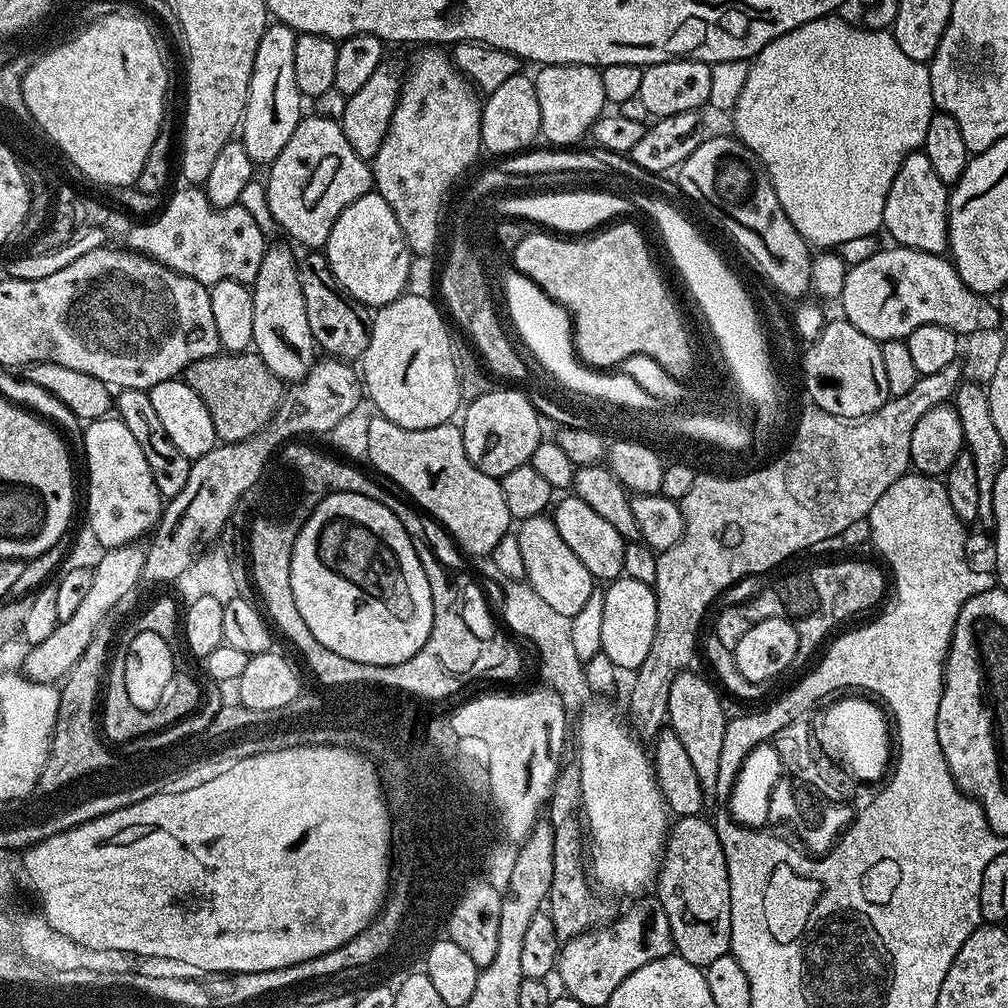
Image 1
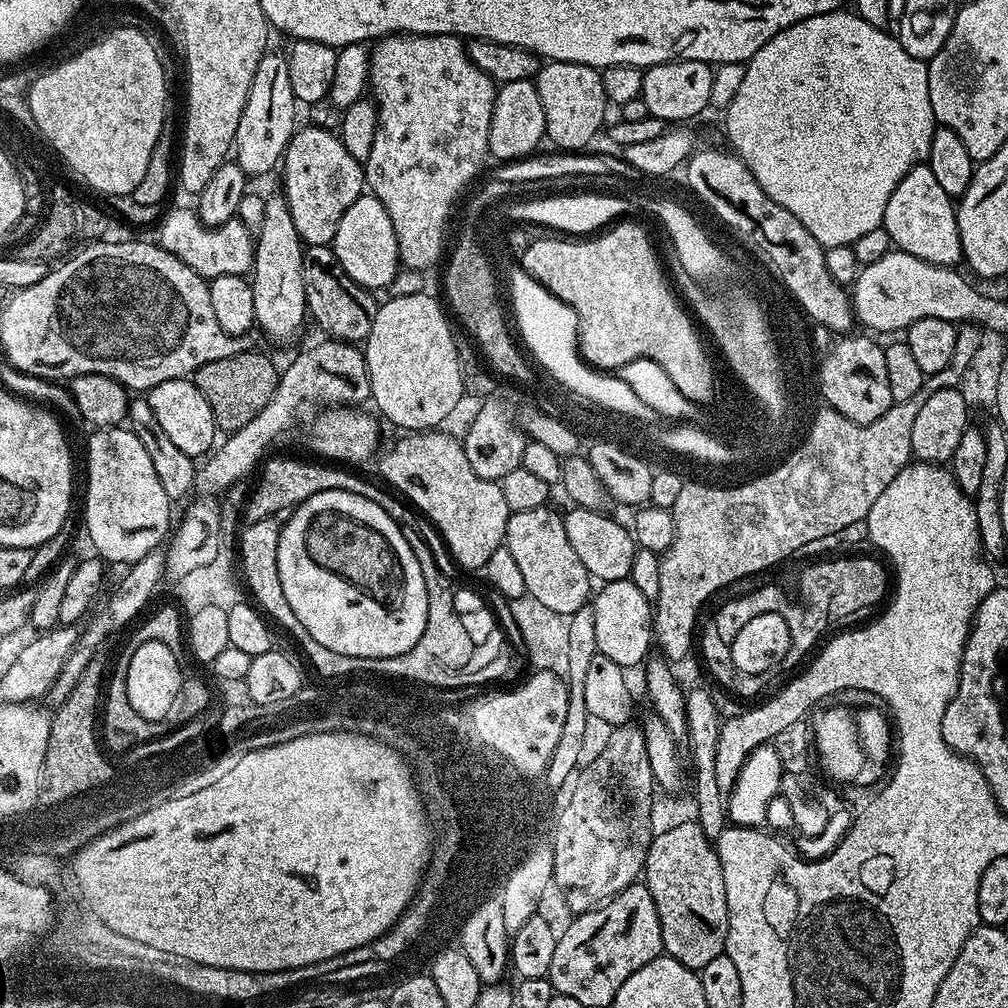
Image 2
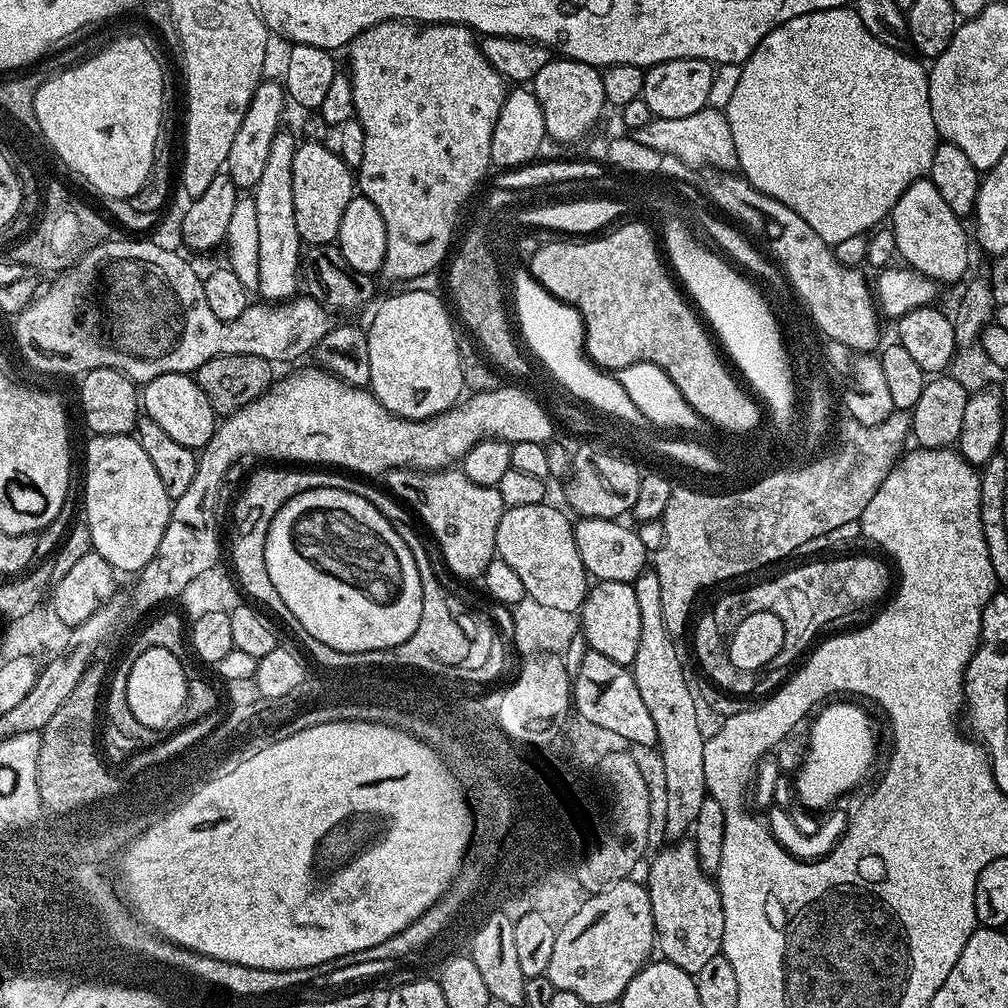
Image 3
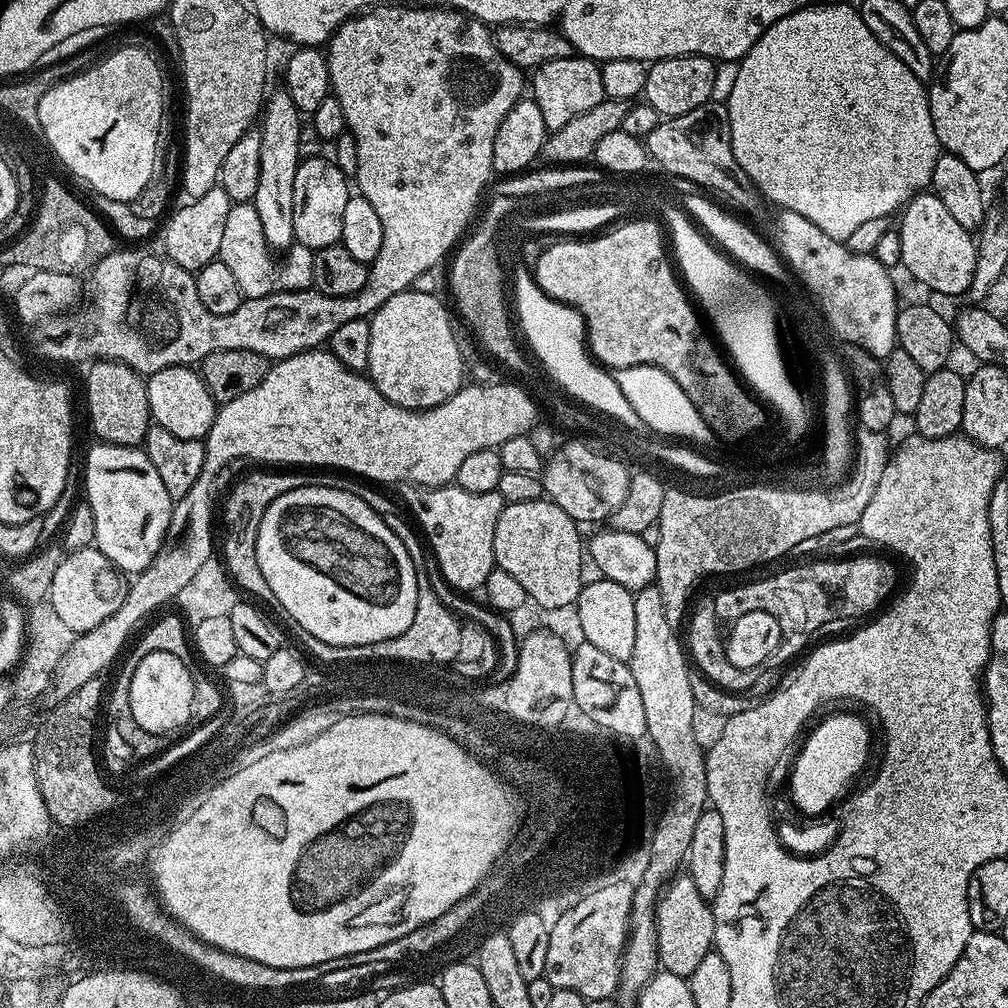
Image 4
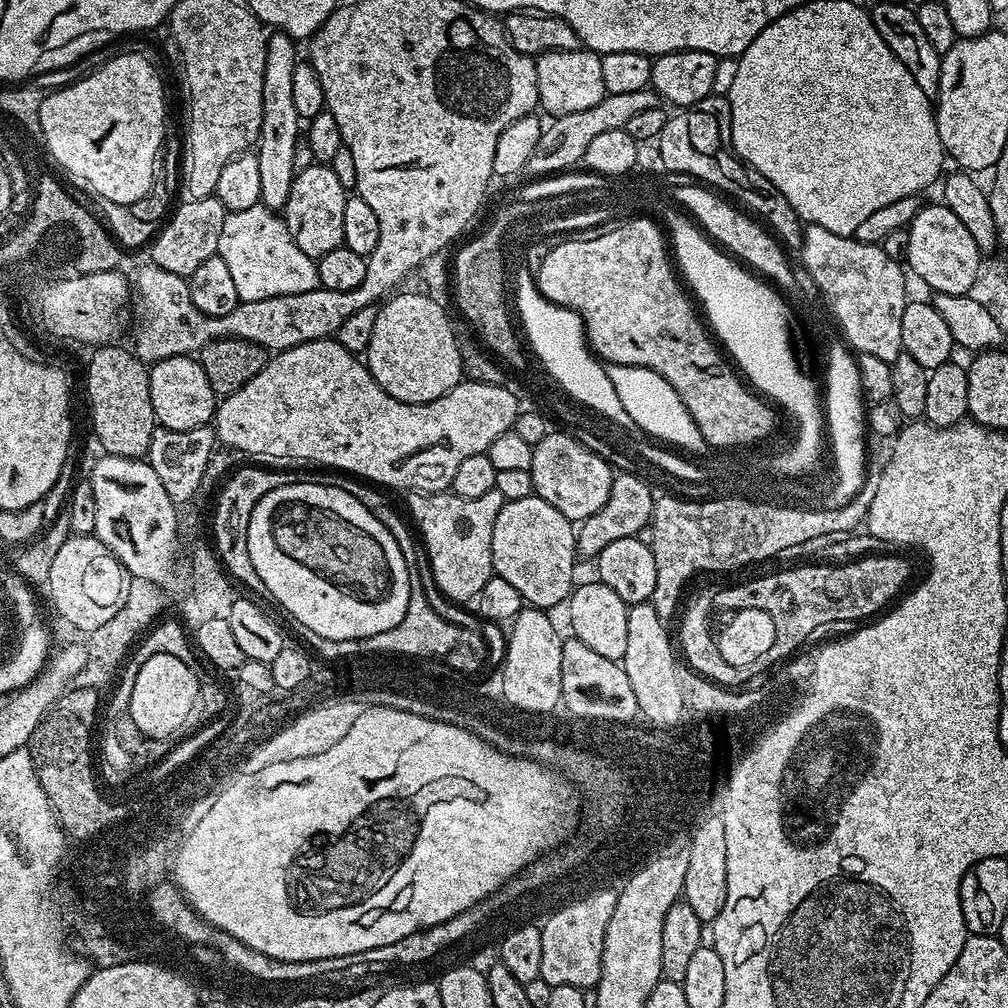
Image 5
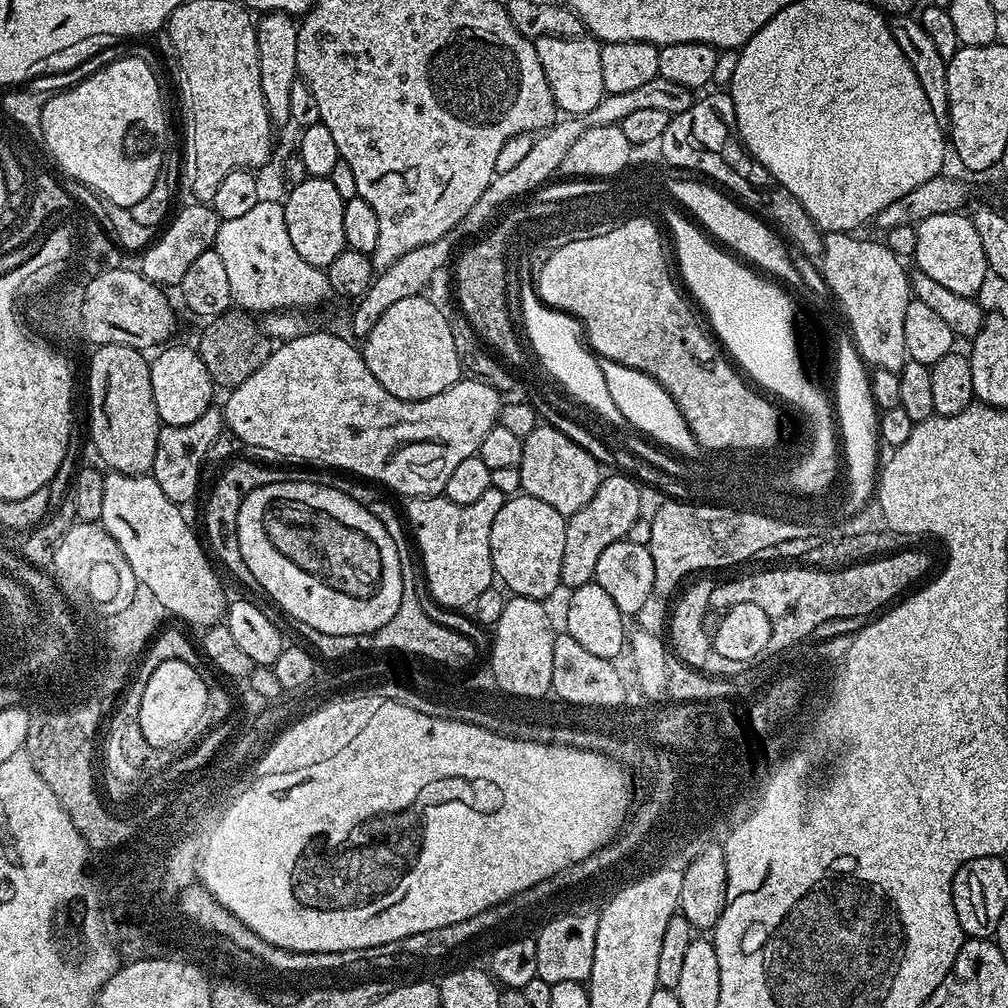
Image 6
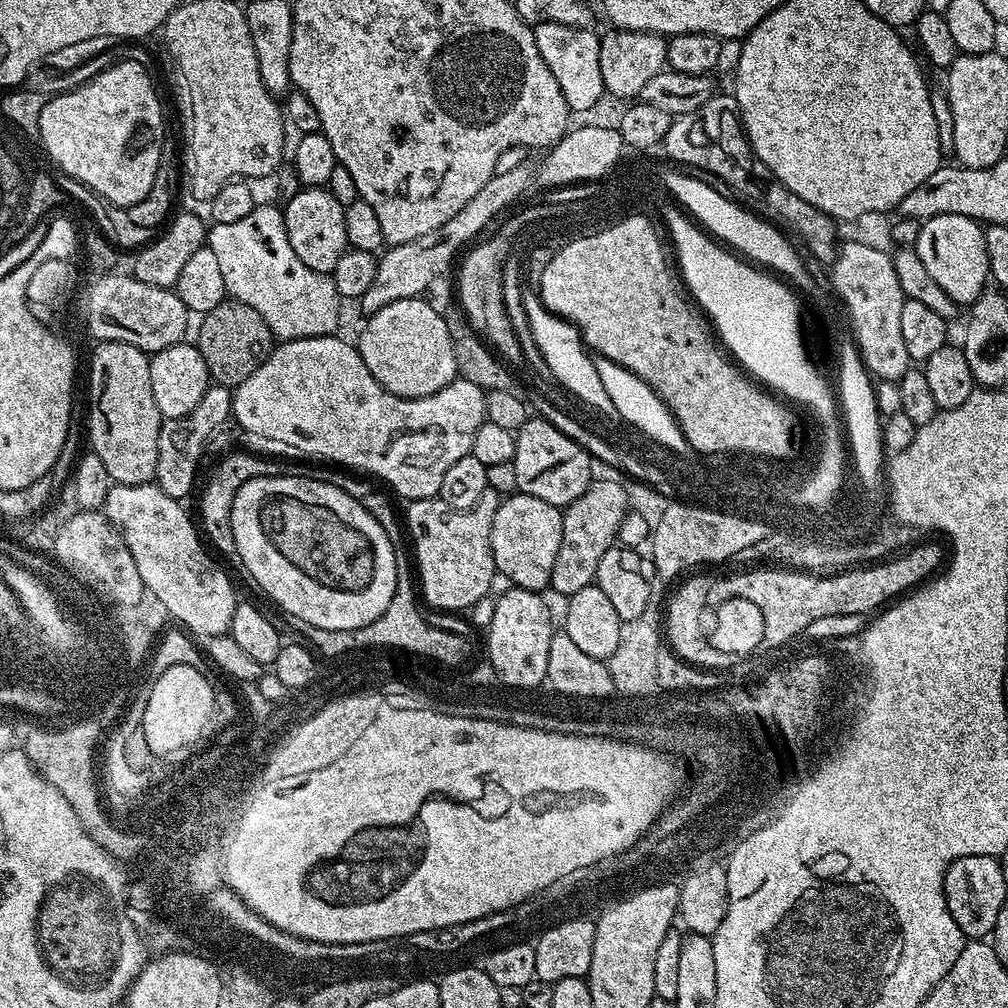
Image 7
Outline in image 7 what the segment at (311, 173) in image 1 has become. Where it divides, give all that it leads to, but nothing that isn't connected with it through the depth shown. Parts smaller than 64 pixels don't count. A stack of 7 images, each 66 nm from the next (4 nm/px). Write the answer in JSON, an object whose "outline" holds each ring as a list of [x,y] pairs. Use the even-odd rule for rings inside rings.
{"outline":[[[301,187],[300,192],[283,205],[286,238],[290,246],[294,246],[294,254],[298,254],[298,258],[302,258],[310,270],[331,274],[334,266],[338,266],[338,258],[342,258],[342,254],[348,251],[344,209],[345,205],[340,204],[327,187]]]}

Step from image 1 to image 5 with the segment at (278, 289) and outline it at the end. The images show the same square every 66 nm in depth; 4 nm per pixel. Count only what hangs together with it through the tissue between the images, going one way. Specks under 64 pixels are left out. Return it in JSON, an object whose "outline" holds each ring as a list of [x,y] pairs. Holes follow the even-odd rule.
{"outline":[[[273,31],[266,46],[266,70],[262,74],[262,126],[254,154],[258,158],[258,171],[262,177],[260,203],[270,211],[279,213],[290,198],[290,186],[296,176],[294,146],[302,139],[302,121],[294,106],[293,79],[297,41],[284,32]]]}

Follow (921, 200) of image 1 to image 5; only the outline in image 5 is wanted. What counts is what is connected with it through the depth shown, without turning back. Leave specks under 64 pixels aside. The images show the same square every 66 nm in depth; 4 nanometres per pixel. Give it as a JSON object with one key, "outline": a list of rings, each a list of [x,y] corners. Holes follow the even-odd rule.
{"outline":[[[936,202],[929,206],[921,207],[921,210],[914,219],[912,223],[908,225],[907,229],[908,234],[908,255],[906,257],[907,267],[910,269],[912,267],[912,272],[921,280],[924,284],[929,284],[932,287],[931,291],[933,293],[941,292],[942,294],[954,294],[955,296],[967,296],[971,290],[971,287],[974,286],[975,280],[978,278],[982,271],[982,265],[980,265],[980,259],[982,259],[982,253],[978,245],[974,242],[974,238],[970,238],[970,233],[966,230],[966,226],[962,226],[962,222],[958,222],[958,217],[951,212],[950,209],[944,207],[943,203]]]}

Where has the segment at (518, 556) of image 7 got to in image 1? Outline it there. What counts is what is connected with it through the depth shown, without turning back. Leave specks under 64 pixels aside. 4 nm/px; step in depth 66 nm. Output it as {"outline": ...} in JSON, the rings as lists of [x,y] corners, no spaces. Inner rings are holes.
{"outline":[[[551,515],[535,516],[519,521],[514,535],[518,538],[518,546],[522,550],[524,575],[526,582],[553,610],[566,617],[573,617],[590,599],[594,587],[594,577],[586,566],[582,566],[578,554],[566,546],[562,534],[558,534],[558,526]]]}

